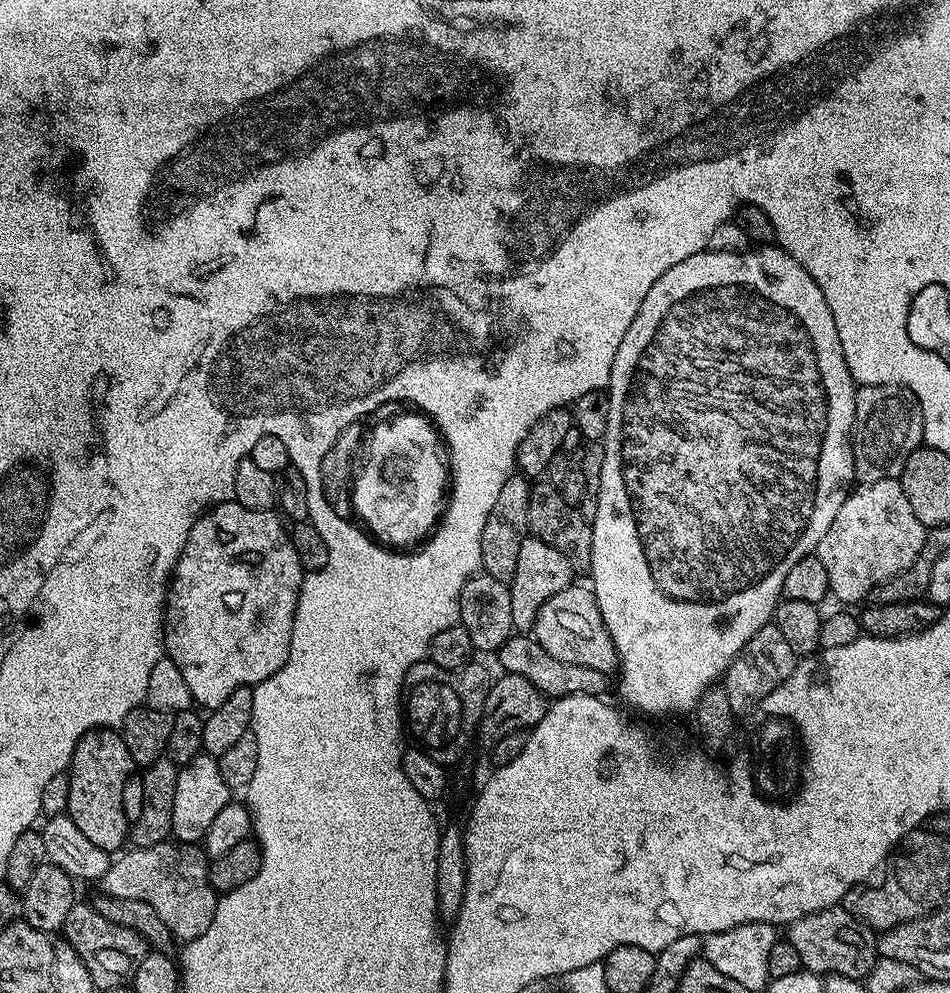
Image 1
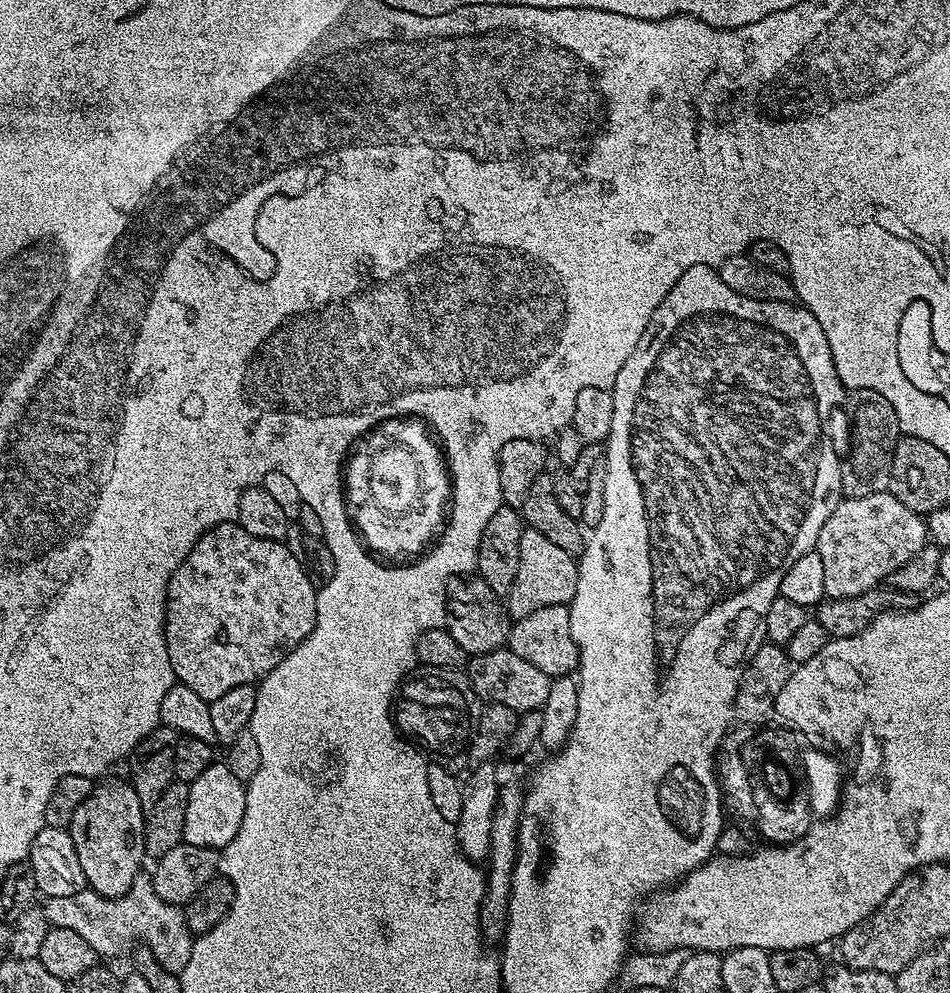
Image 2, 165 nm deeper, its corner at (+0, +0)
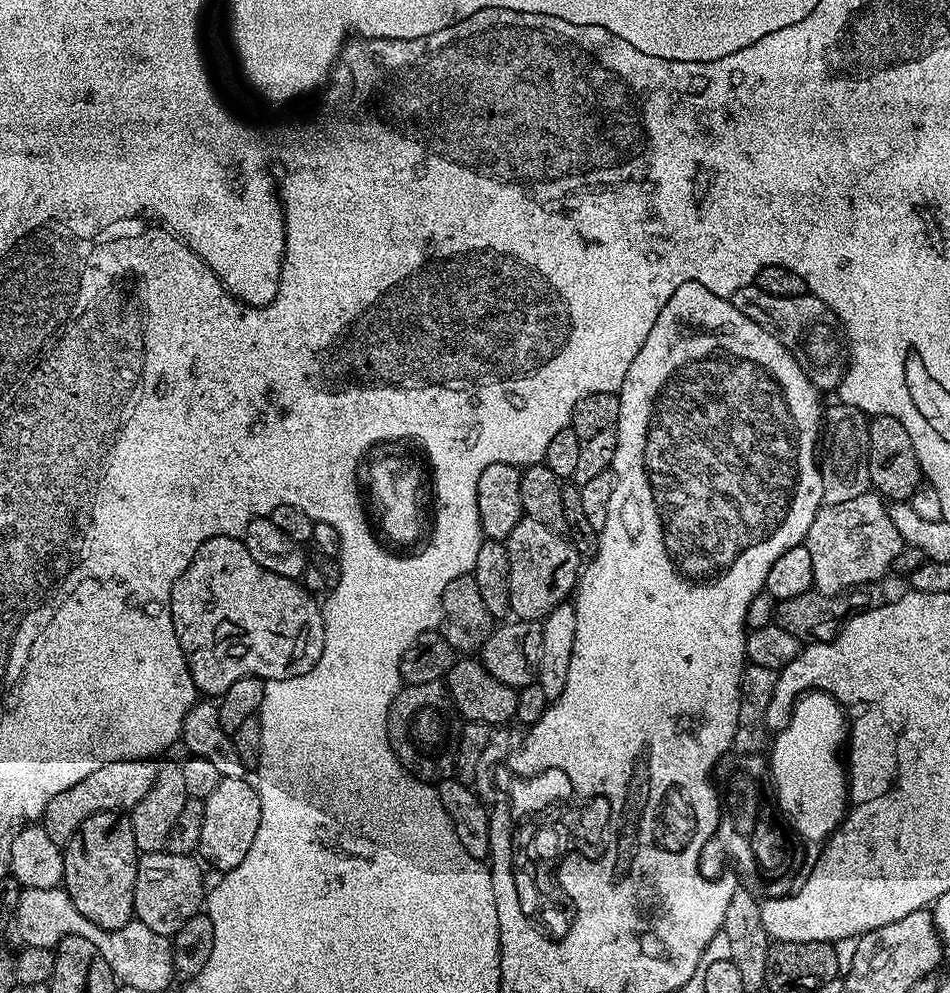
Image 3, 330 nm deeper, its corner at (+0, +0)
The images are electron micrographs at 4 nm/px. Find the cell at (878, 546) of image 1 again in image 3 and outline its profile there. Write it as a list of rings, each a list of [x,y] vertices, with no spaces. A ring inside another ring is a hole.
[[[872,490],[851,502],[821,507],[806,541],[814,566],[815,591],[838,596],[859,584],[883,581],[883,576],[889,575],[894,558],[898,558],[906,545],[894,522],[890,522],[888,510],[889,505]]]

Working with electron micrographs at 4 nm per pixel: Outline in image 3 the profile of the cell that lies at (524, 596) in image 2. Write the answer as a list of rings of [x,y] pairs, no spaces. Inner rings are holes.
[[[525,516],[514,530],[510,530],[506,547],[510,562],[508,597],[510,612],[515,619],[543,621],[550,610],[565,603],[575,593],[582,571],[582,557],[567,535]]]

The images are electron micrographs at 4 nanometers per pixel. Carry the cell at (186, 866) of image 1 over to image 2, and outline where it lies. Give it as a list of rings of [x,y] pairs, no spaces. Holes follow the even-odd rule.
[[[137,878],[128,892],[111,898],[99,896],[91,890],[70,894],[66,898],[49,896],[43,910],[51,927],[74,930],[74,934],[86,938],[97,957],[116,956],[120,952],[120,944],[135,945],[139,942],[152,951],[162,967],[171,972],[179,974],[186,962],[190,962],[194,934],[188,928],[183,907],[158,898],[152,889],[151,879]]]

